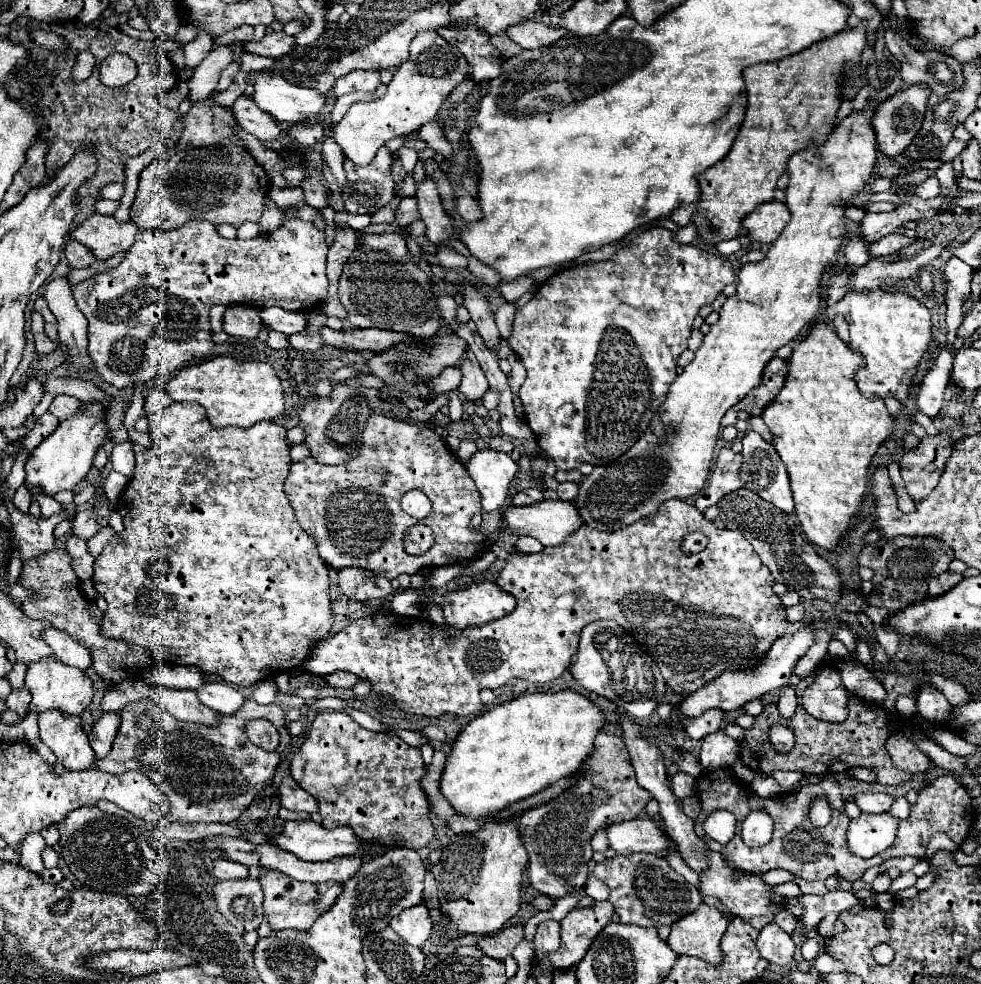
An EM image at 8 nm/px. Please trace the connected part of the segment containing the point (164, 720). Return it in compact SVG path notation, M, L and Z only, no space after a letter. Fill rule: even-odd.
M136 700L118 714L122 722L112 750L104 760L96 762L96 768L110 774L128 770L144 772L144 776L148 776L170 800L170 812L164 822L236 822L256 794L272 780L280 754L290 746L284 710L278 704L260 706L246 700L236 714L220 714L218 724L214 726L180 722L148 700ZM142 712L150 712L154 718L154 726L150 730L136 728L136 714ZM248 718L270 718L270 722L276 724L280 730L280 746L276 752L266 752L248 740L244 732Z

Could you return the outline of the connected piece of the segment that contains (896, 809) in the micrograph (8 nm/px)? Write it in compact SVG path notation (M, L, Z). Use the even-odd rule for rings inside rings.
M896 798L894 804L892 804L892 808L890 808L890 814L894 814L900 820L904 820L904 818L910 816L910 810L912 808L910 808L910 804L908 804L906 798Z

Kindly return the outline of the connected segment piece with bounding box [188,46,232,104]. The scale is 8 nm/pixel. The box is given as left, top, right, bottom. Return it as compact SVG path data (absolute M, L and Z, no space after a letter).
M228 46L214 48L194 70L194 76L188 80L188 98L192 104L206 100L216 92L220 72L232 62L232 52Z

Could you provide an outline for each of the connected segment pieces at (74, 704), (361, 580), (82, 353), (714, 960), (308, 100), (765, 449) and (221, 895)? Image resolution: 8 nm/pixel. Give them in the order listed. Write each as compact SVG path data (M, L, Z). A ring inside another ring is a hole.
M42 658L38 662L28 664L26 670L26 686L32 690L32 702L28 706L30 712L44 712L48 708L60 708L66 714L82 714L94 694L94 680L86 670L62 664L56 658Z
M340 568L336 580L342 594L346 594L350 600L360 600L360 602L378 600L378 598L388 598L394 592L390 580L372 576L362 568Z
M62 276L62 278L50 280L44 290L44 300L48 302L48 308L58 320L58 336L60 336L60 342L66 346L68 364L72 364L76 370L88 368L90 356L86 350L88 346L86 318L76 308L68 278Z
M702 902L694 912L672 924L668 946L678 956L694 956L712 966L722 964L720 940L728 924L730 920L718 908Z
M258 74L254 78L252 100L276 122L298 124L304 120L316 120L326 114L326 100L314 88L300 88L286 82L276 74Z
M748 432L742 440L744 450L744 466L740 476L744 478L746 486L762 496L764 500L772 502L782 512L794 512L792 490L788 484L788 472L776 454L774 446L764 442L758 432Z
M230 880L218 882L214 888L214 900L220 912L236 926L242 934L254 930L264 920L262 912L262 886L258 880Z

